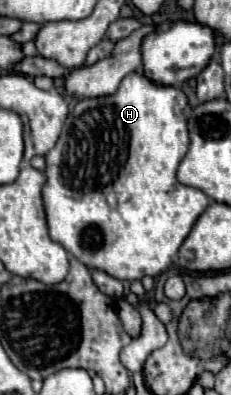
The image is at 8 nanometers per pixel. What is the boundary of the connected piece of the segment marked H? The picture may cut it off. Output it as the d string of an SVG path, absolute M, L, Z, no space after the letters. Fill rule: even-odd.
M132 72L130 76L126 76L120 82L120 88L118 88L116 94L100 96L100 98L82 98L82 100L78 100L78 104L74 106L74 110L68 114L68 118L64 122L64 128L62 128L62 134L60 134L56 146L46 154L46 164L48 164L46 166L46 178L48 178L48 182L46 182L44 190L42 190L42 196L44 196L44 208L46 208L50 238L54 242L60 242L72 256L76 256L78 260L82 260L88 268L104 270L104 272L108 272L110 276L114 276L118 280L134 282L134 280L142 280L144 276L156 276L156 274L162 274L164 270L168 270L170 264L172 264L172 260L174 260L174 256L178 254L180 244L188 236L190 228L194 226L194 222L198 220L198 216L210 204L208 196L202 190L192 188L192 186L184 186L176 178L178 164L184 158L184 154L188 150L188 144L190 144L188 120L186 120L186 106L188 106L188 98L186 98L186 94L180 88L156 84L150 78L146 78L142 72ZM110 192L116 194L116 206L114 208L106 200L106 196Z

